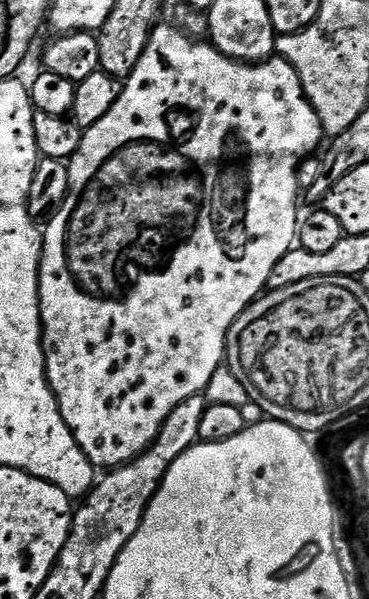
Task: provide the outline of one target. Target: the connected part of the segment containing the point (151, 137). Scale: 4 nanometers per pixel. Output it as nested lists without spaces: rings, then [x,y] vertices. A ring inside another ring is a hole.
[[[155,26],[148,48],[144,48],[144,56],[140,56],[140,64],[136,64],[132,76],[122,82],[116,104],[112,104],[108,113],[83,133],[80,148],[68,162],[68,196],[60,212],[45,223],[42,235],[38,291],[46,375],[60,412],[72,436],[76,436],[76,444],[80,444],[84,456],[88,456],[94,467],[124,466],[139,458],[156,440],[172,408],[184,404],[188,396],[205,391],[208,380],[212,380],[212,372],[223,365],[226,337],[232,324],[269,287],[272,268],[280,264],[289,250],[295,249],[300,225],[299,215],[294,215],[294,201],[300,198],[298,165],[323,145],[322,138],[324,142],[320,116],[316,116],[312,104],[306,99],[296,68],[292,68],[284,58],[271,56],[265,62],[239,62],[237,58],[221,54],[209,41],[197,42],[174,26]]]

